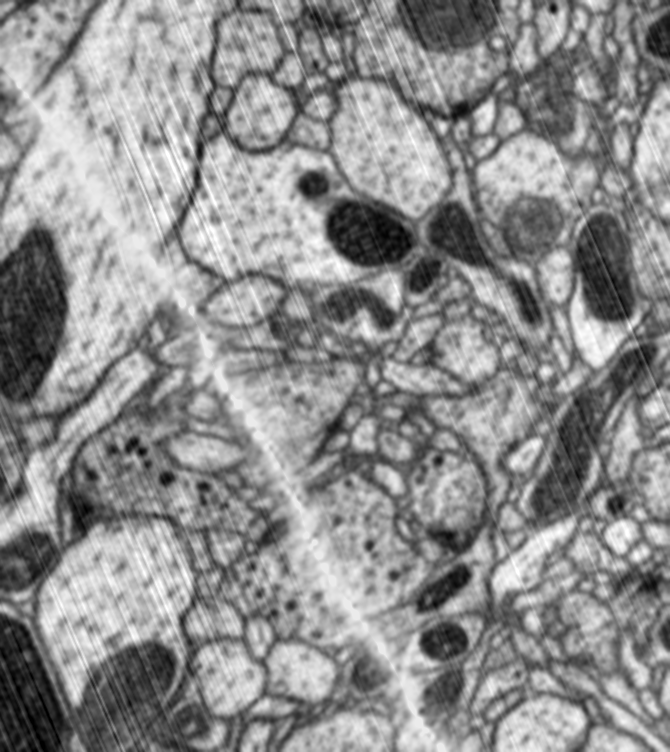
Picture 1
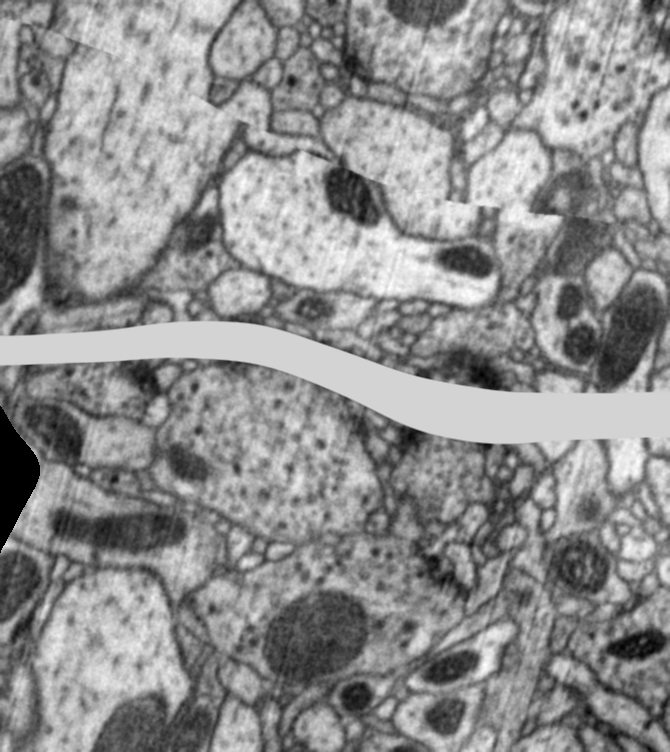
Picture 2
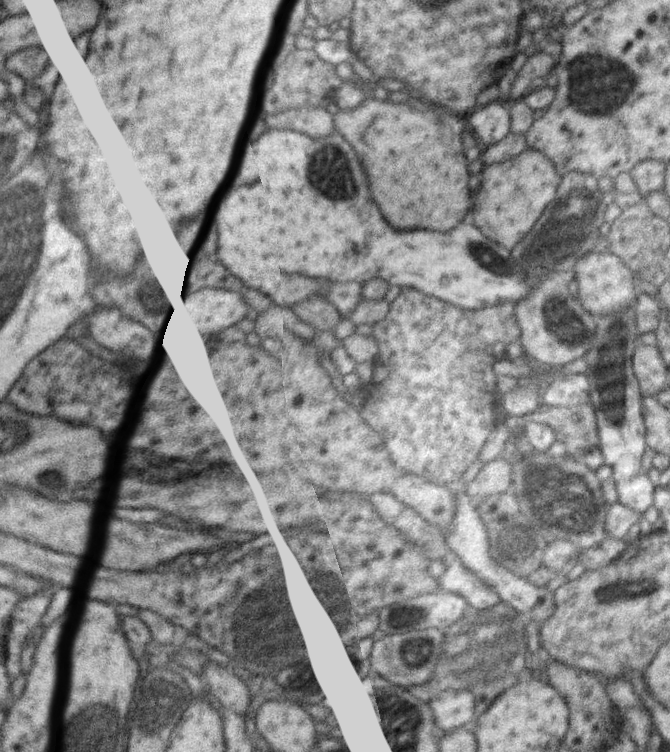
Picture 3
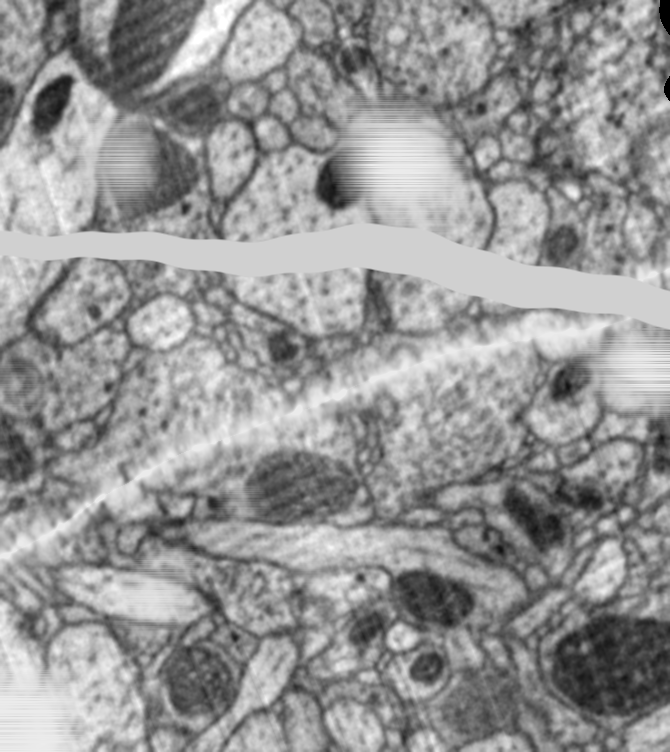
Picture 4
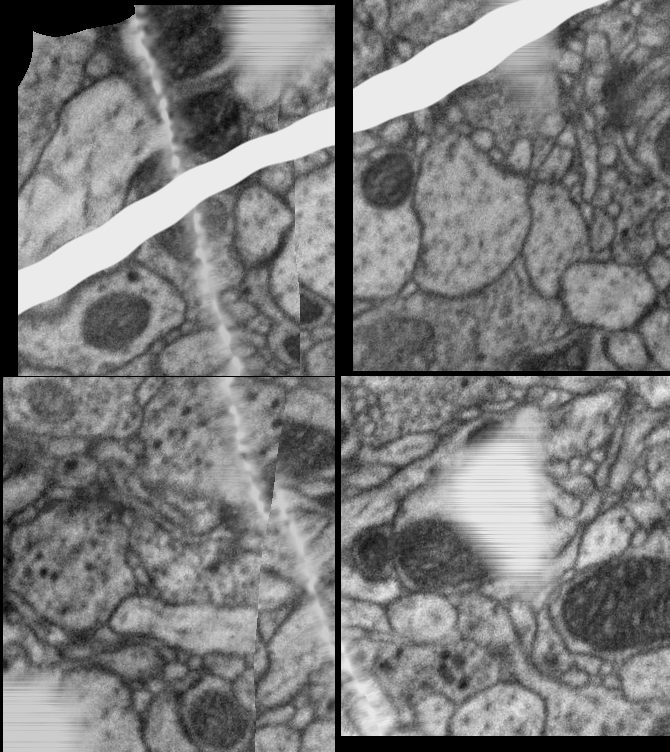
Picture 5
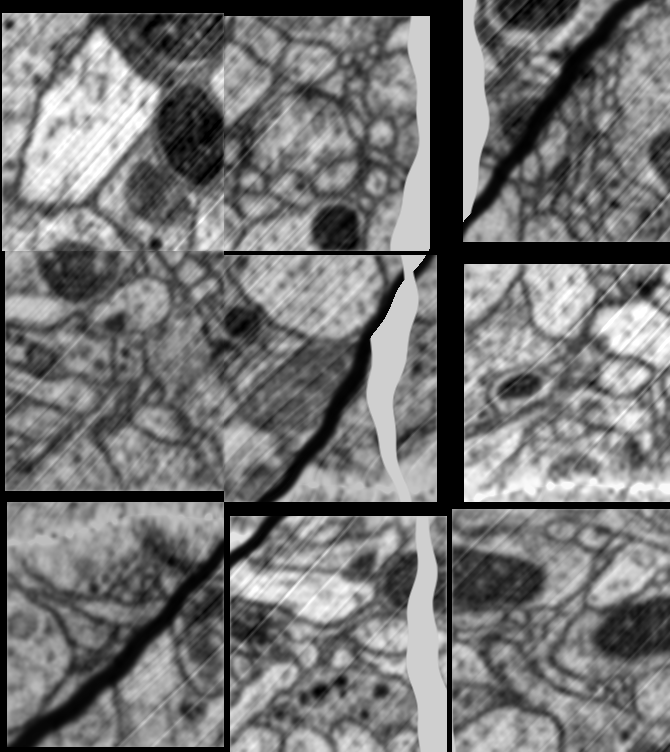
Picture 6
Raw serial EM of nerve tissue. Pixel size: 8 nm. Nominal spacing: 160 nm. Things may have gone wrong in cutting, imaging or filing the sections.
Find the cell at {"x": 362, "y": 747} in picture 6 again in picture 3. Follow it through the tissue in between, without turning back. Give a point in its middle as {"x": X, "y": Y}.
{"x": 288, "y": 729}

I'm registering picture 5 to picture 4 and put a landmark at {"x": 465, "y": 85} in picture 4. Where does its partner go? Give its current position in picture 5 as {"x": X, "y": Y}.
{"x": 500, "y": 84}

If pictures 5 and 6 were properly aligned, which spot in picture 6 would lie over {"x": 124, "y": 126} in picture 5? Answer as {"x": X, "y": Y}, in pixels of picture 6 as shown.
{"x": 99, "y": 120}

